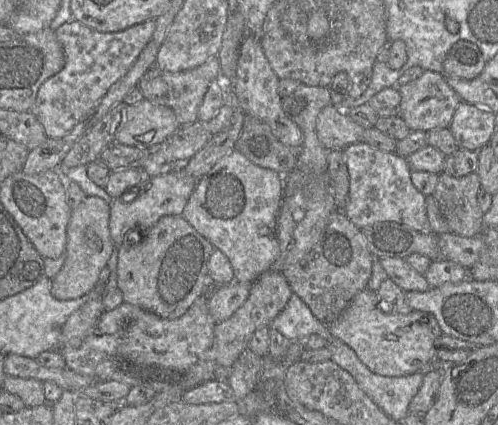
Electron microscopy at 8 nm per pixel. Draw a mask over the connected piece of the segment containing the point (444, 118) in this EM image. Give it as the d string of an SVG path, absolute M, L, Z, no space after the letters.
M426 70L416 80L400 87L400 114L408 128L428 132L433 129L448 128L457 106L462 101L449 86L444 73Z

